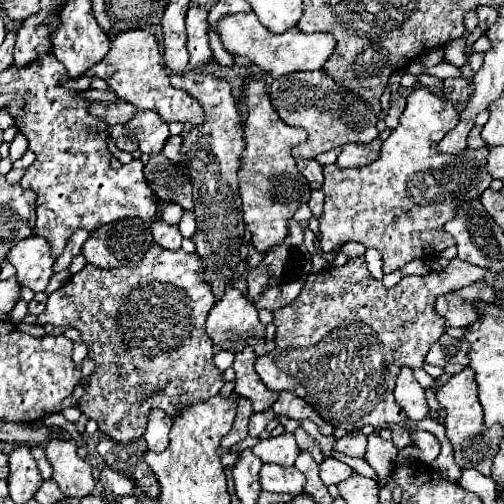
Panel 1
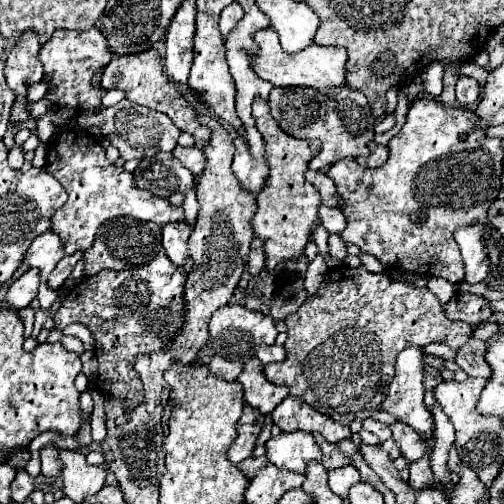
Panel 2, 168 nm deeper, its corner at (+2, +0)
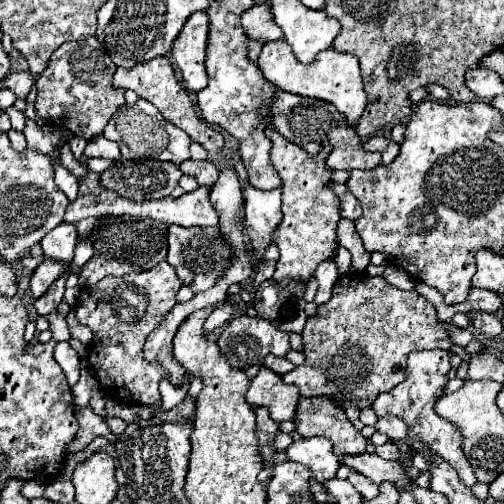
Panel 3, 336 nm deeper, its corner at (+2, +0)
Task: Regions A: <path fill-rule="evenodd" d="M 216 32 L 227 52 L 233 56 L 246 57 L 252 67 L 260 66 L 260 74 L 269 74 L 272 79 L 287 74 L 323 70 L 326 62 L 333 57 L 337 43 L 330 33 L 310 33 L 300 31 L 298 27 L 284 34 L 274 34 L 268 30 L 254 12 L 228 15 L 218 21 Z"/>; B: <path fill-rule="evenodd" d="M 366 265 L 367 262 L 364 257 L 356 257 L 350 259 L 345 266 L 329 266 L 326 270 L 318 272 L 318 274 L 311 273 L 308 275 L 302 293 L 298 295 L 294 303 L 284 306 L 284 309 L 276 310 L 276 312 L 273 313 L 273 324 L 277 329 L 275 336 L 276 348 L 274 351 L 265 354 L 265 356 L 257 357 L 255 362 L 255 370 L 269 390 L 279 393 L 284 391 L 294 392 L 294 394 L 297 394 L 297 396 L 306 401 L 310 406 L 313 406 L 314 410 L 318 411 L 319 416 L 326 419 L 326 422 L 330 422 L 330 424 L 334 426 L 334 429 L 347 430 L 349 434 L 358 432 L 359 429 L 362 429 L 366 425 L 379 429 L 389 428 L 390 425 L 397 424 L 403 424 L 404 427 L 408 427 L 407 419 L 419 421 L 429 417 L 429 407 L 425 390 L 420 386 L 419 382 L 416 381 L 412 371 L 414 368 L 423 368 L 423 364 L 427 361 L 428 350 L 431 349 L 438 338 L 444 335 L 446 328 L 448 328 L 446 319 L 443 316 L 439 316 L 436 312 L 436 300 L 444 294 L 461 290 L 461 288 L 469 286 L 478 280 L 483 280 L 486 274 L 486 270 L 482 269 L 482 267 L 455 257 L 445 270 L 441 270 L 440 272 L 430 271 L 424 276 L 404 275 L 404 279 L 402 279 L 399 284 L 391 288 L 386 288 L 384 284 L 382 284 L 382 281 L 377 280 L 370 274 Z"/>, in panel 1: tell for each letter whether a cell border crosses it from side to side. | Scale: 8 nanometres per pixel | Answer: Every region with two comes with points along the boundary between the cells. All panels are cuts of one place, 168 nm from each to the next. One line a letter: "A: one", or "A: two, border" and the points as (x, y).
A: one
B: two, border (412, 369), (404, 365), (395, 377), (393, 388), (395, 401), (407, 418)

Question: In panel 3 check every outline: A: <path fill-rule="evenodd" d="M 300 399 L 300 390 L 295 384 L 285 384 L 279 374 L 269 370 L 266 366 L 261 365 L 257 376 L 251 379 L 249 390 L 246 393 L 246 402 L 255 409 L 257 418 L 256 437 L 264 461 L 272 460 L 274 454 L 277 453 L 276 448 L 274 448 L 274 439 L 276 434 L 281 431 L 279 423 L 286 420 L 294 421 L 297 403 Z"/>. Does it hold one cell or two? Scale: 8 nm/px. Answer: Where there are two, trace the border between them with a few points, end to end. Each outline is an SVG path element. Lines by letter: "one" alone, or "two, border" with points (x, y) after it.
A: two, border (255, 409), (258, 406), (264, 406), (268, 410), (269, 415), (278, 423)

